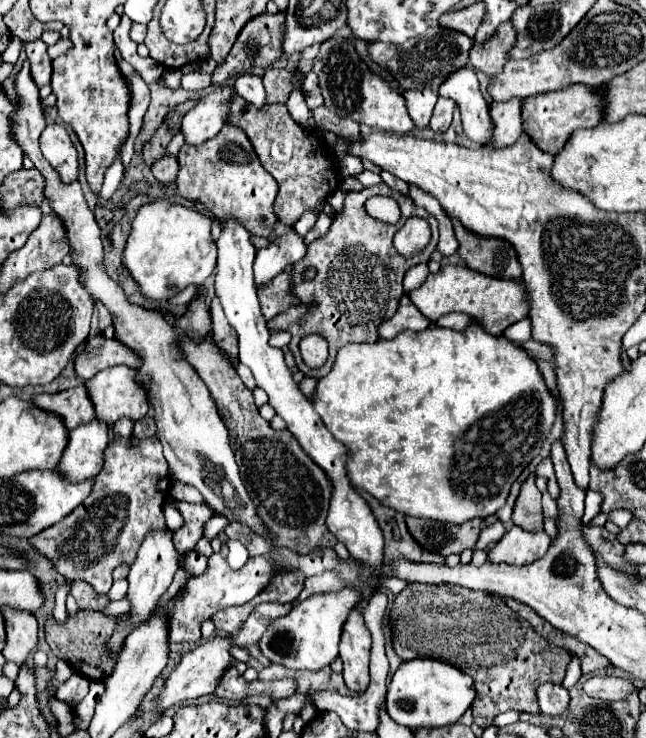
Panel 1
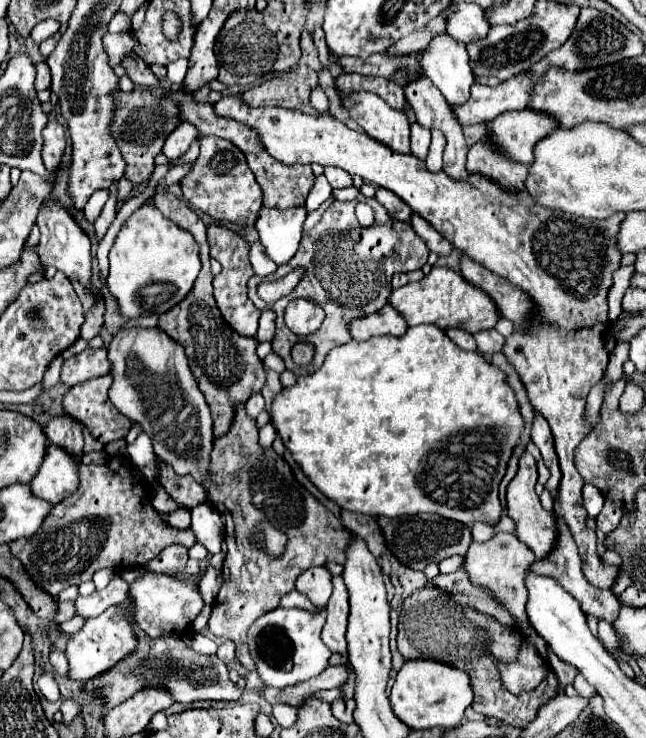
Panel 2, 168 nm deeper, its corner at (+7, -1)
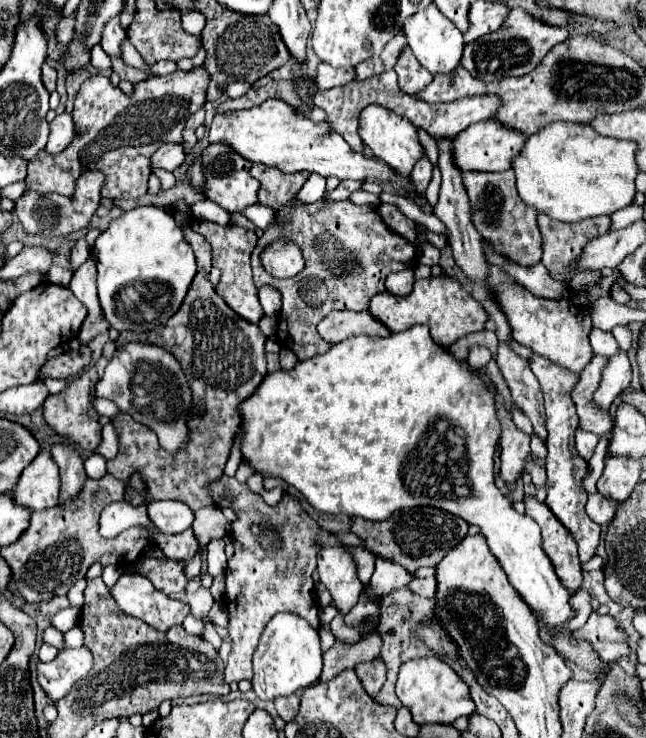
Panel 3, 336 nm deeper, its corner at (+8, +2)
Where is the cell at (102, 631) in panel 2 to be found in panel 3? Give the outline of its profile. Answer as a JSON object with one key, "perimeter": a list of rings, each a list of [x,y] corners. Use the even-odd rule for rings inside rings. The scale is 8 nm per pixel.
{"perimeter":[[[80,646],[60,650],[56,660],[38,664],[38,682],[52,700],[60,700],[78,680],[82,680],[92,670],[92,666],[94,656],[90,648]]]}

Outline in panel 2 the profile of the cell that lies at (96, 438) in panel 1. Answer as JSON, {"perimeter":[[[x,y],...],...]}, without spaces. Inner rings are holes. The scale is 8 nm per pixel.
{"perimeter":[[[47,447],[43,463],[29,483],[33,495],[53,505],[67,499],[79,487],[79,465],[81,463],[61,447]]]}

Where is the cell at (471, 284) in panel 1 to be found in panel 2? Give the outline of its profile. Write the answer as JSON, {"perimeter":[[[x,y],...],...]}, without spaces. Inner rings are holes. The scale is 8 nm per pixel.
{"perimeter":[[[437,265],[421,281],[395,289],[389,295],[389,305],[405,319],[407,327],[431,323],[435,327],[441,327],[443,331],[451,329],[451,327],[459,327],[459,329],[475,335],[477,331],[493,329],[495,323],[499,321],[495,303],[487,295],[483,295],[481,289],[475,289],[453,269],[437,267]]]}

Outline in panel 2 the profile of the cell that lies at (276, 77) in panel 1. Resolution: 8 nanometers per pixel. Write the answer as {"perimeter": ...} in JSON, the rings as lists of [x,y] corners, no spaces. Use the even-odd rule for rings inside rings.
{"perimeter":[[[295,67],[279,77],[273,77],[259,87],[245,91],[243,101],[249,107],[285,107],[303,111],[309,115],[319,115],[311,103],[309,93],[319,85],[319,75],[311,67]]]}

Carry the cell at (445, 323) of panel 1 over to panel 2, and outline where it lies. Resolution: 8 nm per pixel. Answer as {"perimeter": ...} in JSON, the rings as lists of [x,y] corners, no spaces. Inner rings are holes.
{"perimeter":[[[458,328],[447,329],[445,333],[461,349],[465,349],[465,351],[475,351],[477,349],[477,343],[475,343],[475,339],[470,333]]]}

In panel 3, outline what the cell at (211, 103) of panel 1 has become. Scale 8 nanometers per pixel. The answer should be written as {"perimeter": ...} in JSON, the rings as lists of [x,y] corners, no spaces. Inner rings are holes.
{"perimeter":[[[162,144],[154,154],[152,154],[152,168],[164,168],[174,172],[180,164],[184,162],[184,150],[182,144]]]}

